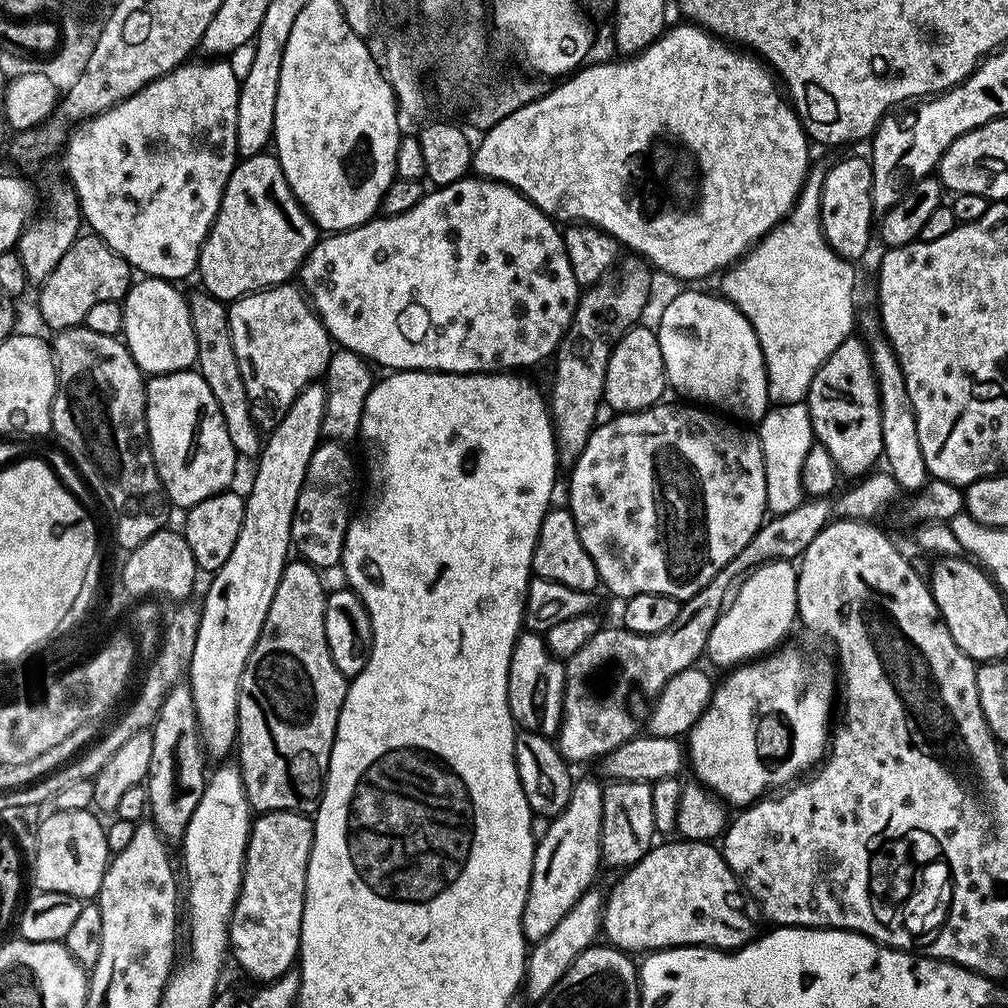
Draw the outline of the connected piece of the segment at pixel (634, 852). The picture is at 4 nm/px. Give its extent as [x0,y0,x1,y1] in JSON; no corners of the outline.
[600,780,658,870]

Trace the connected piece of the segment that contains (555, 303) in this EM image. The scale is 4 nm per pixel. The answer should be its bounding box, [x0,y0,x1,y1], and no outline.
[298,178,578,372]

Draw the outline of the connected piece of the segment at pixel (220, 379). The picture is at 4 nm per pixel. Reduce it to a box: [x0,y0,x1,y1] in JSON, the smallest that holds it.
[187,290,262,457]

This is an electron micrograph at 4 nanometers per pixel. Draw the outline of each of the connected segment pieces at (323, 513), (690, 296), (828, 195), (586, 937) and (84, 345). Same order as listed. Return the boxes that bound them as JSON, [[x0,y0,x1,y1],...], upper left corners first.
[[292,442,356,570],[654,292,770,422],[821,155,874,262],[522,886,606,1002],[50,326,170,550]]

